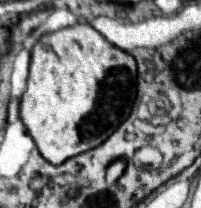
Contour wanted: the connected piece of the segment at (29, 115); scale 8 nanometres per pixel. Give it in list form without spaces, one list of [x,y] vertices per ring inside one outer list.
[[[75,24],[57,32],[45,34],[33,46],[33,60],[27,80],[27,90],[21,96],[21,120],[35,140],[41,156],[51,164],[63,164],[81,152],[103,144],[117,126],[129,116],[137,92],[137,64],[129,52],[107,42],[91,24]]]

